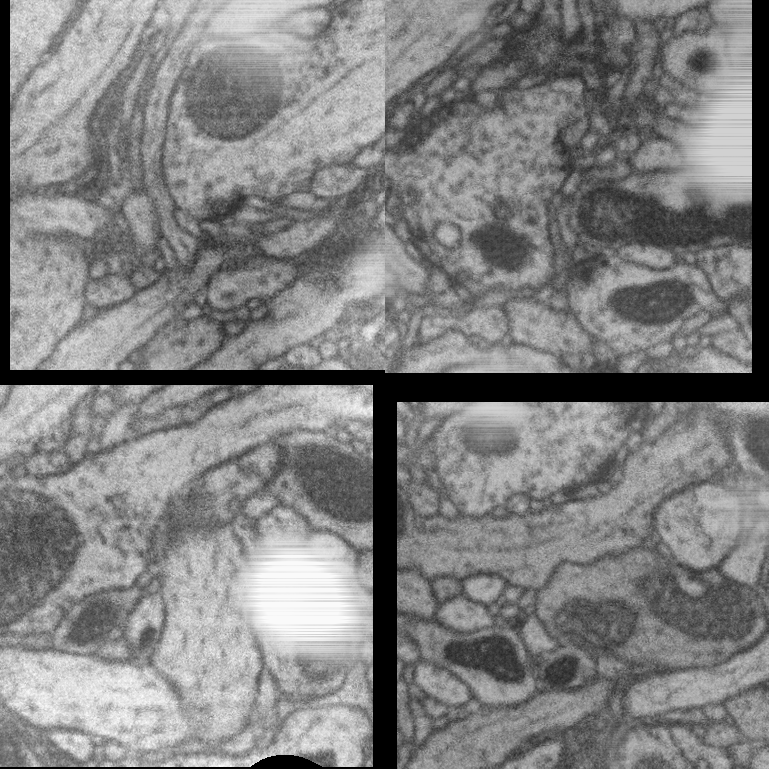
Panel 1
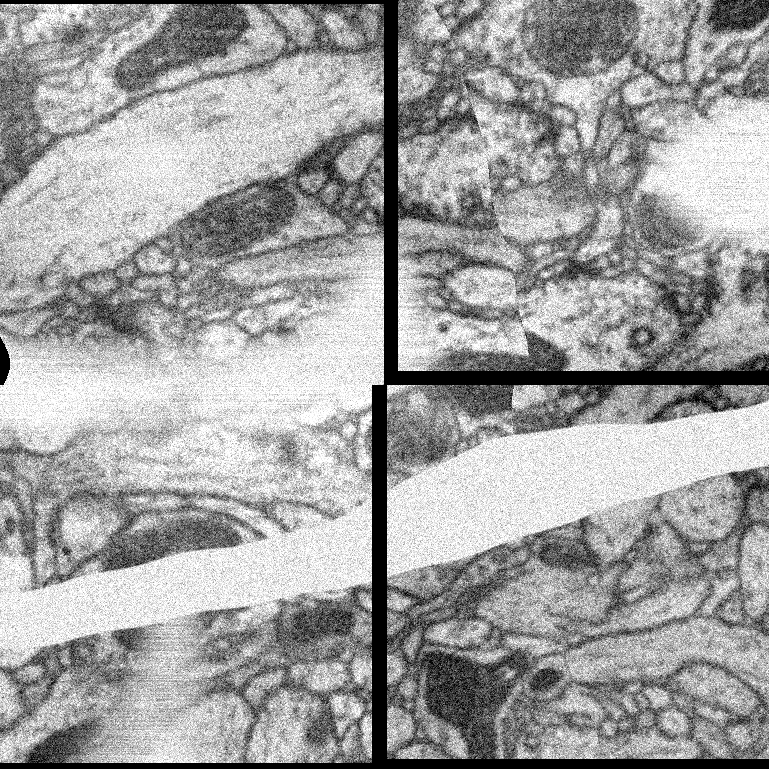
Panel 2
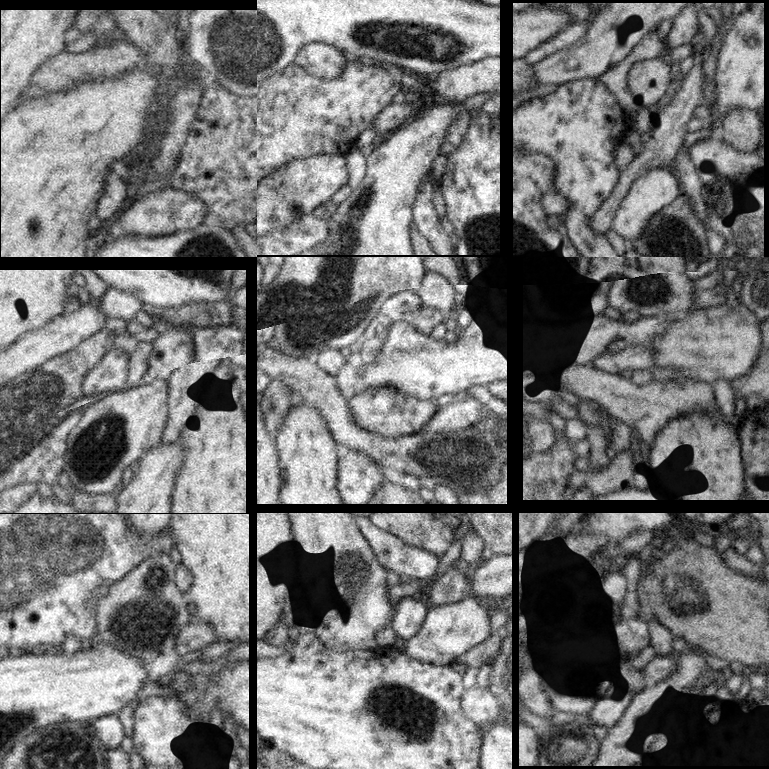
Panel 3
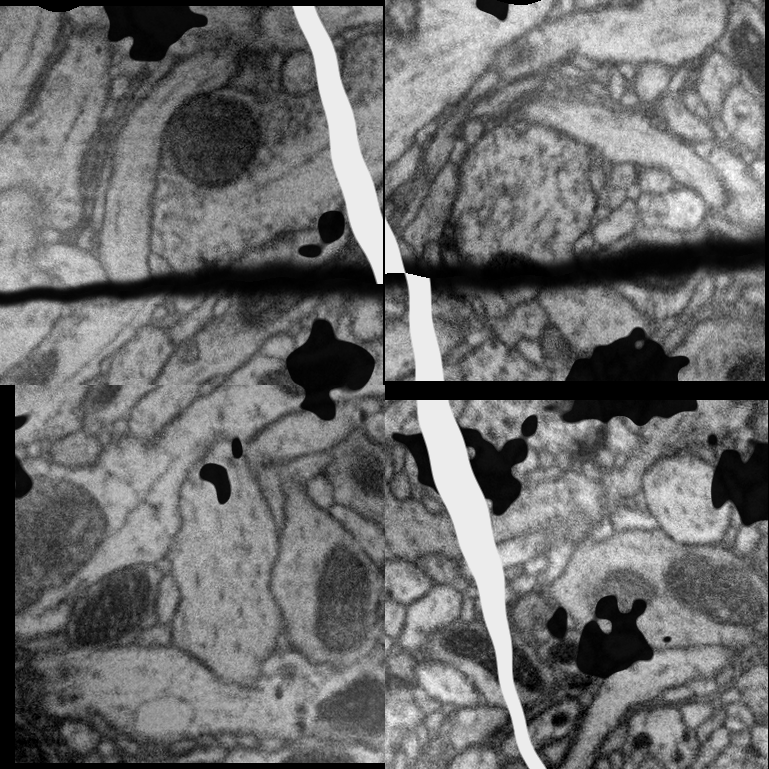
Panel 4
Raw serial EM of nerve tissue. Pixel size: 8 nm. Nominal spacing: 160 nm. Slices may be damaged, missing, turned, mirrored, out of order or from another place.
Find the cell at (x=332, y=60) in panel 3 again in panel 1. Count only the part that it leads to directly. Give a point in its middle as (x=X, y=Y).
(x=308, y=23)

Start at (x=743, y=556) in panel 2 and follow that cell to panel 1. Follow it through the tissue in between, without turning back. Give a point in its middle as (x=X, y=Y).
(x=659, y=692)

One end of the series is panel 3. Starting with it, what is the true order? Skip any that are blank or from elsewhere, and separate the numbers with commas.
3, 4, 1, 2

